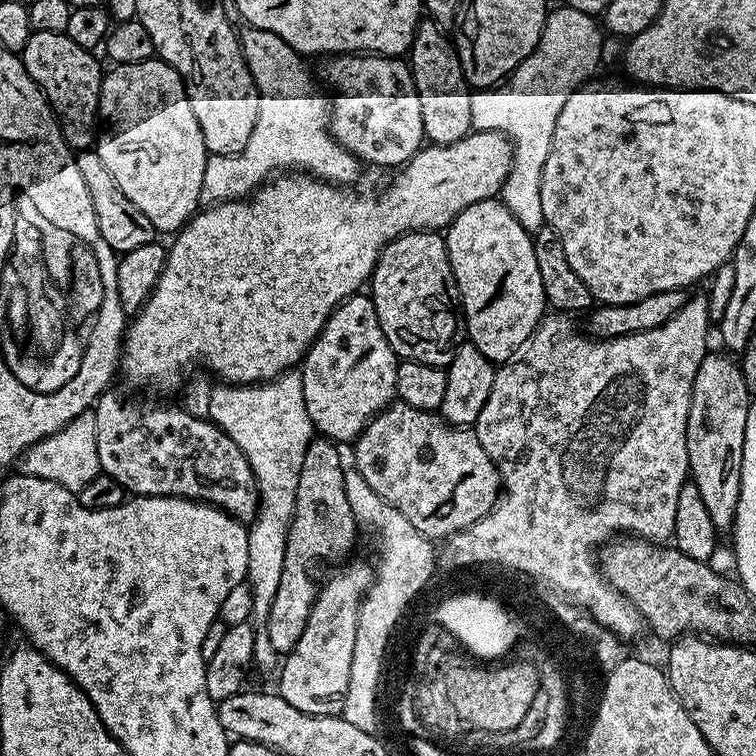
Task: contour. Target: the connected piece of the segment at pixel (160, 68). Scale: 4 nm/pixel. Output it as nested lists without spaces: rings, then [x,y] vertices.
[[[153,58],[137,64],[117,64],[113,72],[100,81],[99,119],[103,125],[94,151],[98,158],[110,170],[114,182],[122,189],[122,194],[150,218],[157,233],[175,234],[196,215],[201,207],[202,174],[206,174],[206,162],[209,152],[202,138],[202,126],[198,126],[198,118],[194,118],[194,109],[190,106],[190,98],[184,89],[184,80],[165,60]]]

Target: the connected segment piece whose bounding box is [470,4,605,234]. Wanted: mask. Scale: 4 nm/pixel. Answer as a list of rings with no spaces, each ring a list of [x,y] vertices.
[[[567,4],[551,9],[544,20],[538,46],[508,78],[507,86],[473,91],[470,102],[471,120],[475,131],[503,132],[512,141],[513,151],[528,152],[528,168],[514,166],[499,199],[518,218],[529,234],[545,227],[542,214],[542,170],[550,150],[552,131],[566,98],[577,88],[587,85],[600,64],[604,52],[604,36],[595,17],[574,10]]]

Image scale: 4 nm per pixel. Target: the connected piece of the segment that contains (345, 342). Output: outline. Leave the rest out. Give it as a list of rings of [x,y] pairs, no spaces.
[[[357,294],[349,296],[337,306],[324,324],[324,329],[309,347],[302,361],[302,390],[306,398],[306,410],[312,419],[313,429],[321,437],[333,442],[340,440],[355,441],[360,431],[378,415],[383,408],[393,403],[396,396],[396,352],[386,342],[386,334],[382,334],[382,326],[378,322],[378,314],[374,310],[371,295]]]

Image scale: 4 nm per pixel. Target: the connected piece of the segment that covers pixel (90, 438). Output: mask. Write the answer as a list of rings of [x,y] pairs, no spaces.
[[[92,410],[78,414],[78,418],[74,418],[60,432],[31,444],[18,461],[19,471],[25,476],[46,478],[46,482],[58,482],[58,486],[78,494],[82,486],[94,482],[94,478],[101,475],[98,433],[94,431],[95,417],[95,411]]]

